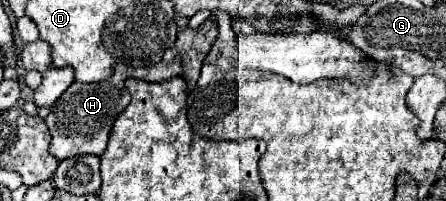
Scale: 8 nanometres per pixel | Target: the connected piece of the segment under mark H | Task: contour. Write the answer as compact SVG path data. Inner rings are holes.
M116 69L112 77L106 81L90 83L90 85L74 81L70 89L64 91L64 97L60 97L60 101L56 101L50 107L50 113L46 117L46 125L52 133L52 143L50 143L52 155L56 155L58 159L66 159L82 153L90 153L90 155L104 153L112 123L126 107L124 81L126 81L126 73Z

